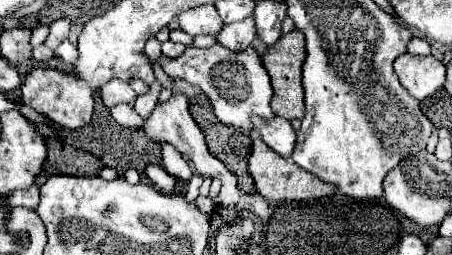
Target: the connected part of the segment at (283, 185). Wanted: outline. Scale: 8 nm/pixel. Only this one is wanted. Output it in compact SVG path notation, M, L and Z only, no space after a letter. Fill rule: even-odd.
M261 138L253 140L253 150L251 150L251 156L249 156L249 174L255 178L257 192L263 198L277 200L277 202L283 202L283 200L315 200L315 198L331 196L331 194L337 192L337 188L333 184L327 184L327 182L319 180L317 176L299 168L293 160L287 160L287 158L279 156Z

